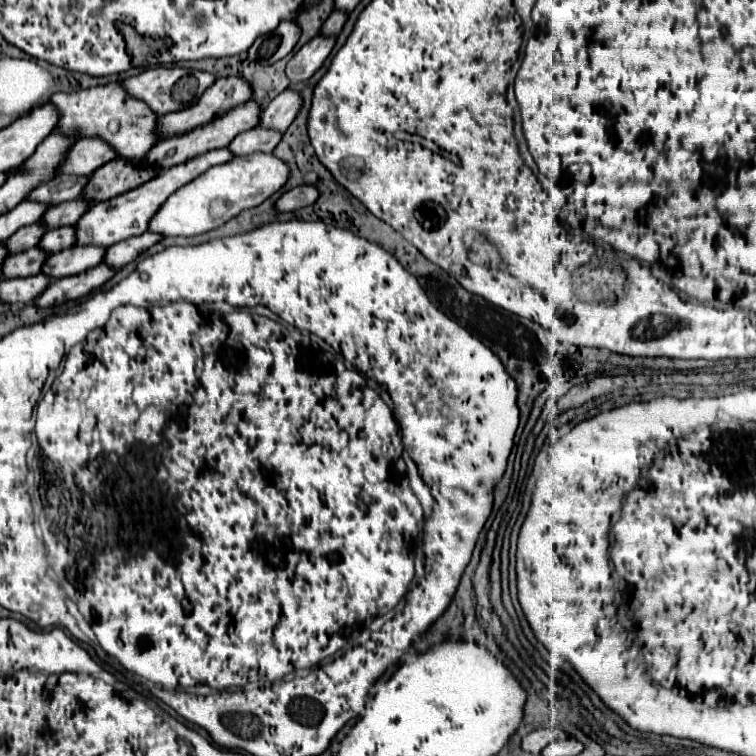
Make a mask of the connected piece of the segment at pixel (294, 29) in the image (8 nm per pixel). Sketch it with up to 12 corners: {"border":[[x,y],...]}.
{"border":[[294,19],[280,21],[276,35],[280,45],[268,59],[284,59],[300,39],[300,27]]}

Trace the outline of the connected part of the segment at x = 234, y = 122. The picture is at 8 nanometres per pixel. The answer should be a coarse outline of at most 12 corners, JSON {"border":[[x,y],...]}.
{"border":[[248,101],[188,133],[162,139],[144,161],[168,169],[260,123]]}

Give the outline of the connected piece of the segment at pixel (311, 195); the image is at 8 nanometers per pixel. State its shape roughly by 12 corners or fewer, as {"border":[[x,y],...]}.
{"border":[[312,185],[286,191],[278,211],[294,211],[318,201],[320,191]]}

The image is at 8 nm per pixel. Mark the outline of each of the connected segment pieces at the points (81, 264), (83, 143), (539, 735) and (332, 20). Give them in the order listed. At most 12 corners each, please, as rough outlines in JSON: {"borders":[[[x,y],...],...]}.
{"borders":[[[74,245],[48,257],[52,279],[78,275],[104,261],[106,247]],[[100,137],[78,139],[60,173],[92,175],[118,155]],[[536,729],[528,733],[522,747],[542,753],[552,741],[568,739],[562,729]],[[334,11],[322,27],[322,35],[338,35],[348,13]]]}

